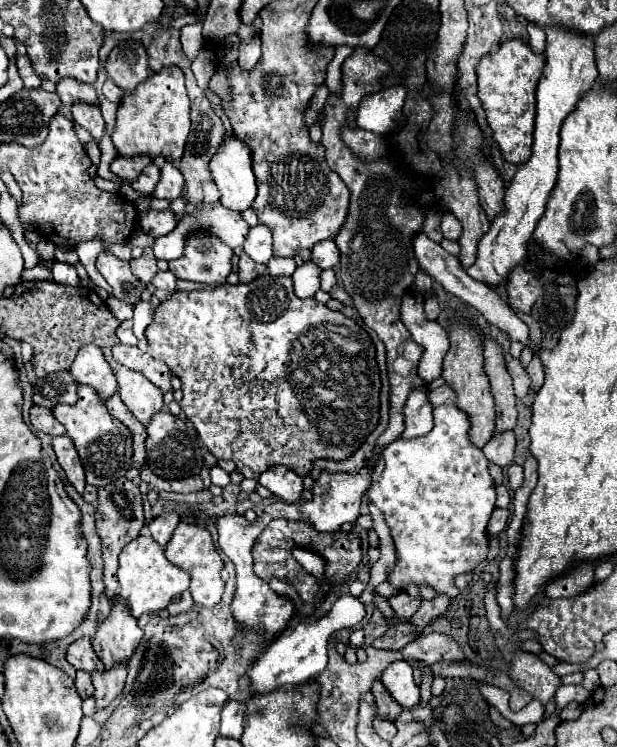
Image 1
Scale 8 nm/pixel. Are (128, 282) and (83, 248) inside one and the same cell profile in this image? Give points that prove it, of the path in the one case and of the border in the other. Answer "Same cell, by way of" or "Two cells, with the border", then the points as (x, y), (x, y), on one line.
Two cells, with the border (102, 252), (98, 255), (95, 266), (102, 274), (105, 282), (112, 287), (114, 296)

